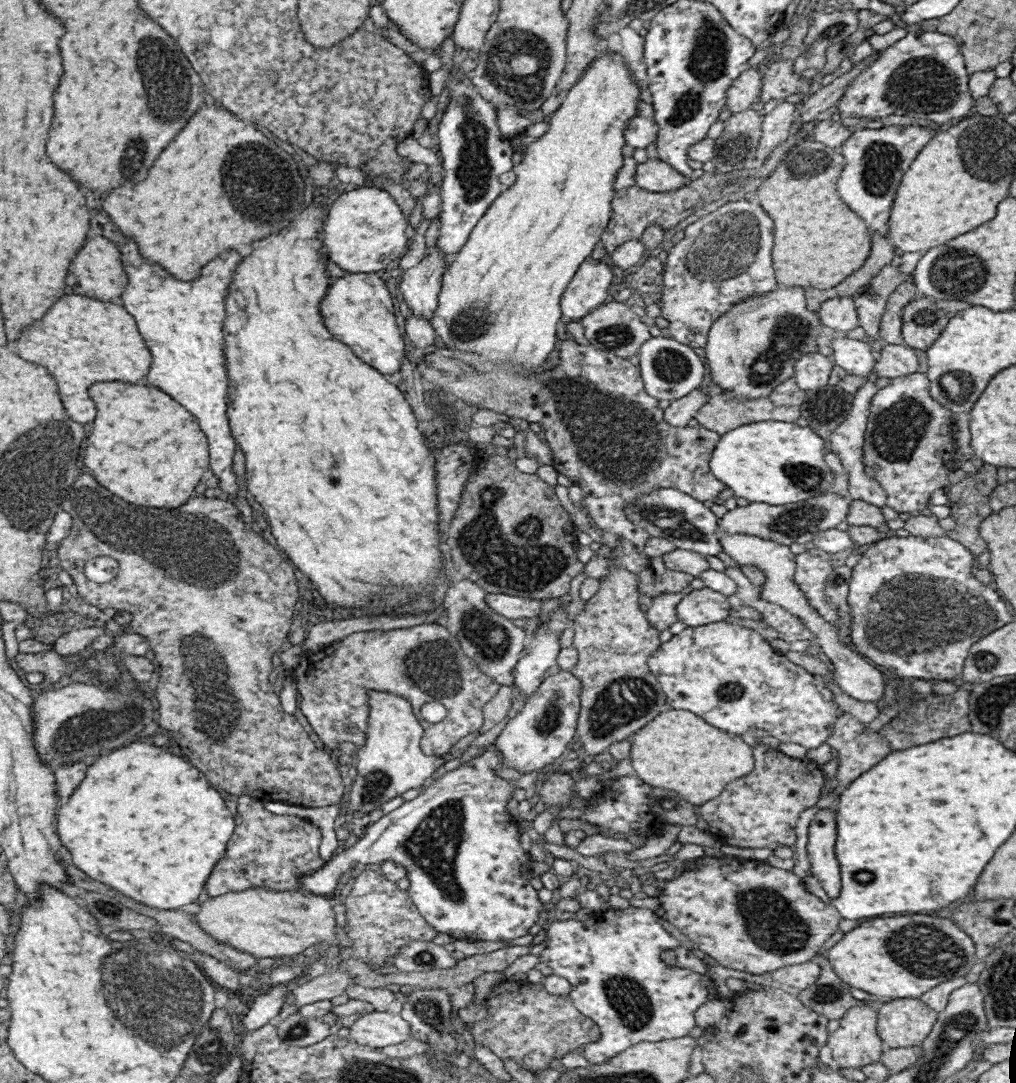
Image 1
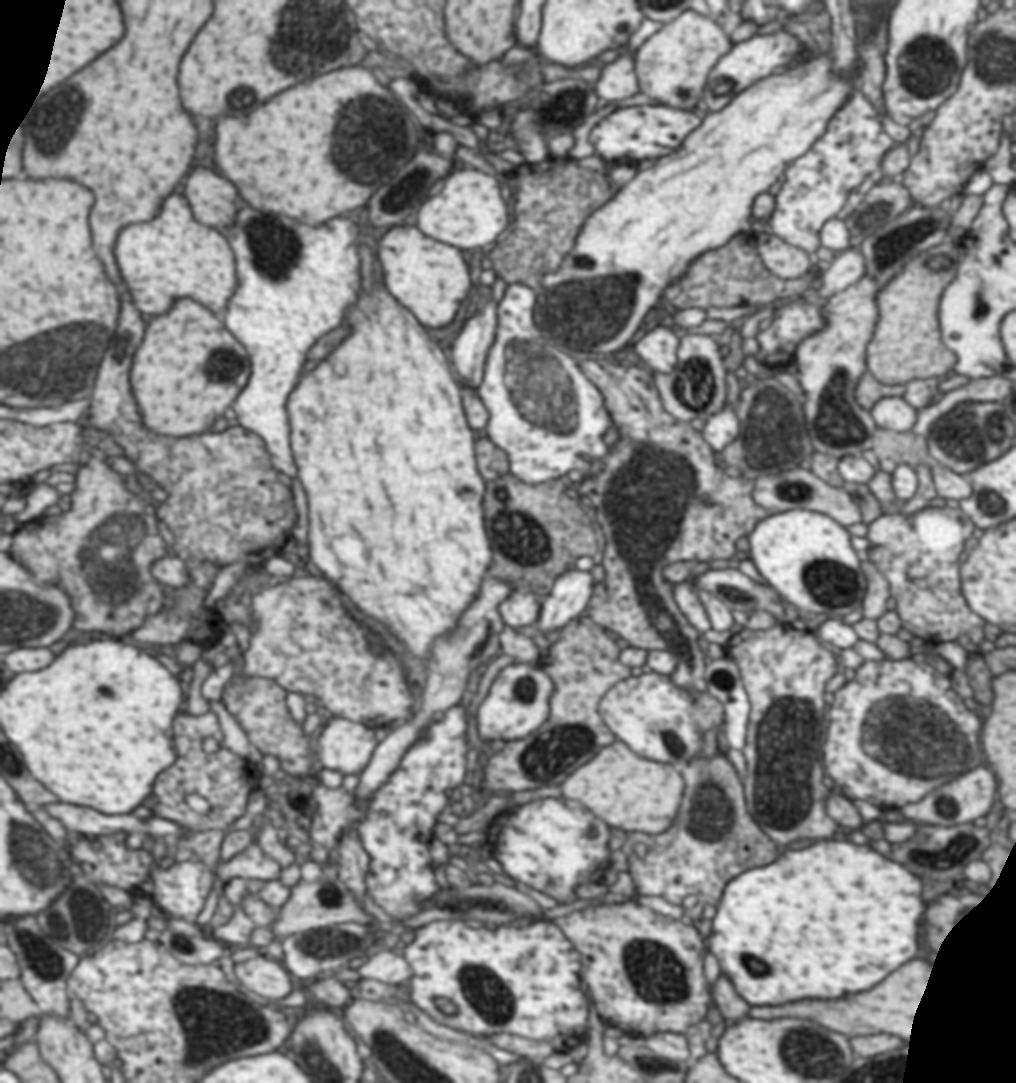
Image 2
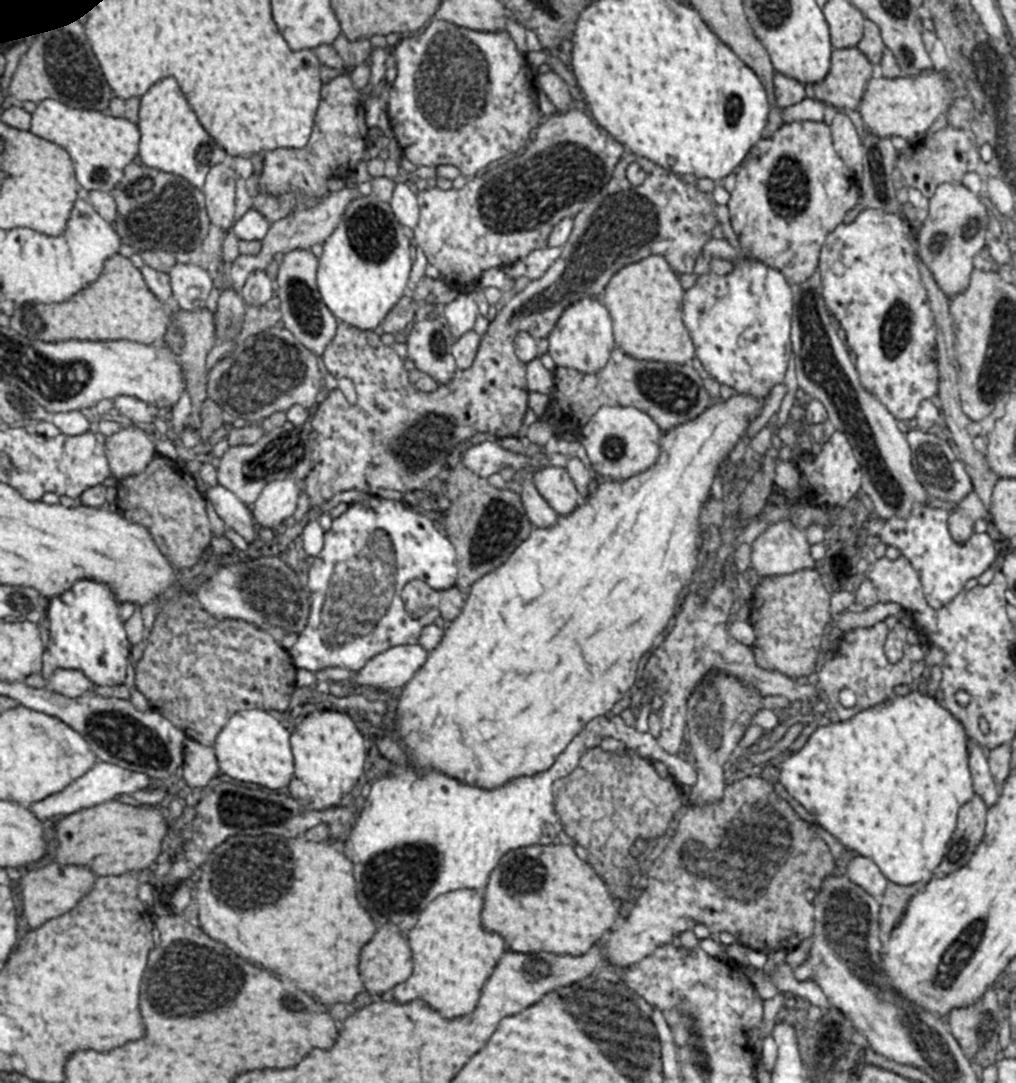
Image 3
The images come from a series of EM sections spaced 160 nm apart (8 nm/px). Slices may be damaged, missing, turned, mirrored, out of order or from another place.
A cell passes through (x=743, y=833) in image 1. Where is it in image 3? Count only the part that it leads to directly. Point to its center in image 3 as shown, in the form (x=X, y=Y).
(x=377, y=432)

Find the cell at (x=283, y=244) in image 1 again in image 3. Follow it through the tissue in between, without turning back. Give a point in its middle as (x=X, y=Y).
(x=546, y=643)

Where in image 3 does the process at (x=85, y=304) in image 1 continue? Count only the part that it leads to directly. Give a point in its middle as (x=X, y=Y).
(x=452, y=957)

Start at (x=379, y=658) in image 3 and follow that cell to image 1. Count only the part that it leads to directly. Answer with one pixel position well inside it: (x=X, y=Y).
(x=419, y=286)

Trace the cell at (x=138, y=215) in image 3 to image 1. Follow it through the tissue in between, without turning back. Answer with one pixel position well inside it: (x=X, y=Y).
(x=921, y=323)

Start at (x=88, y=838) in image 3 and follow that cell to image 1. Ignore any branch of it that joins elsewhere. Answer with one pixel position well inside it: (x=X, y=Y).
(x=330, y=6)

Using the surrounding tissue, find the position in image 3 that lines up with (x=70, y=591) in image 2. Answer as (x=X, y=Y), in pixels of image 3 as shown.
(x=785, y=884)

